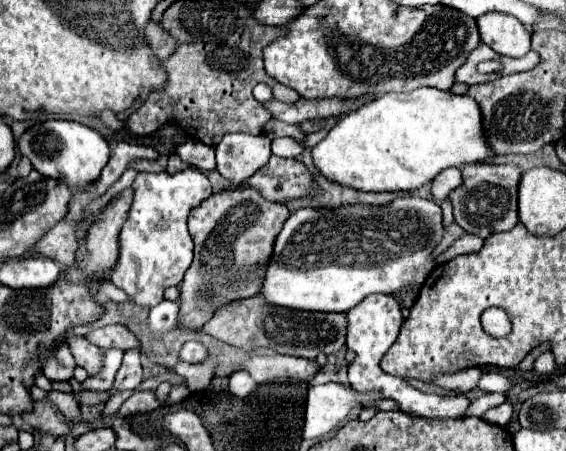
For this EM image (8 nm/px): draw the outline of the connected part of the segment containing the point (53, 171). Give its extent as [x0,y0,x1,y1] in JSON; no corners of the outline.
[18,119,110,189]

